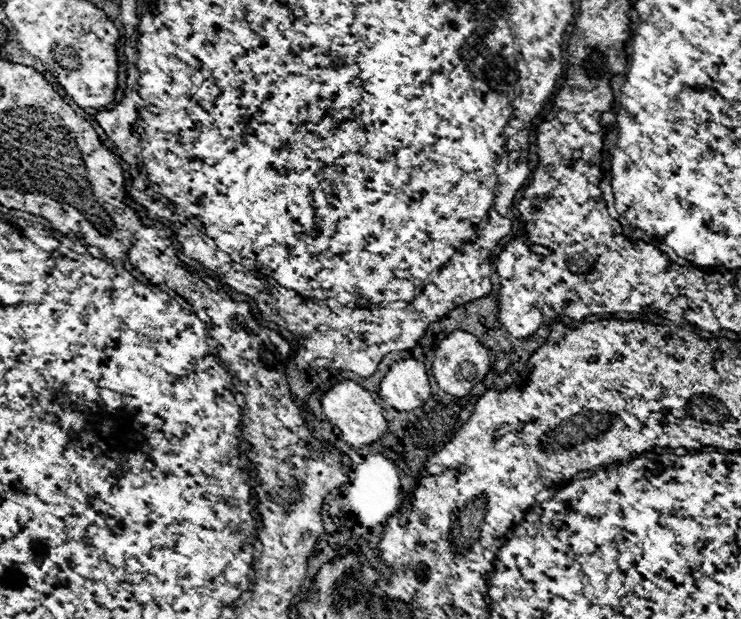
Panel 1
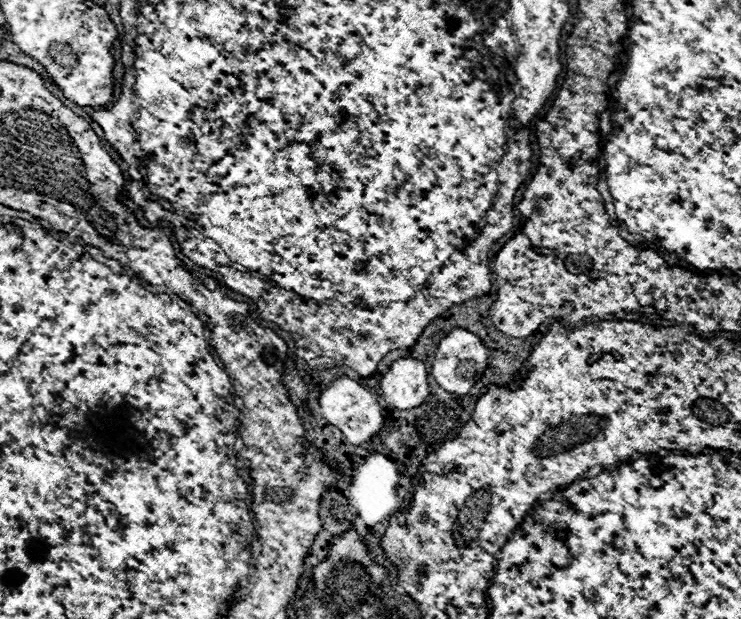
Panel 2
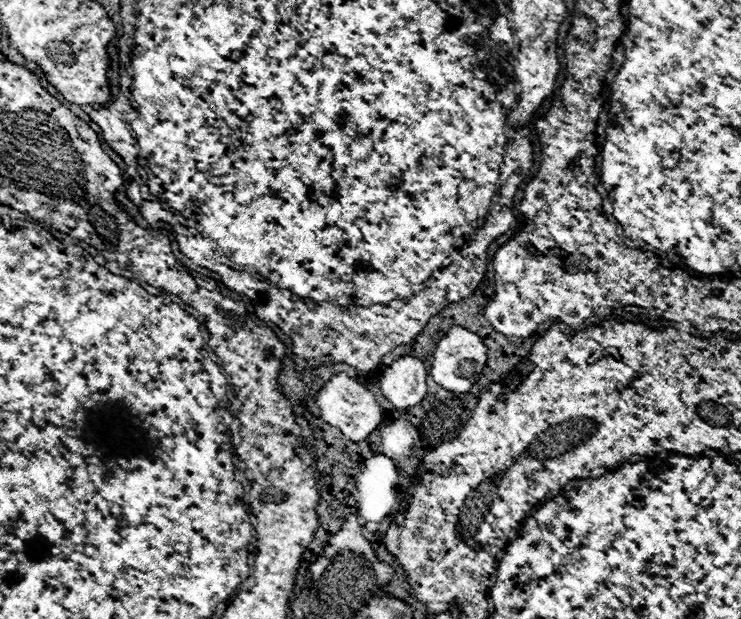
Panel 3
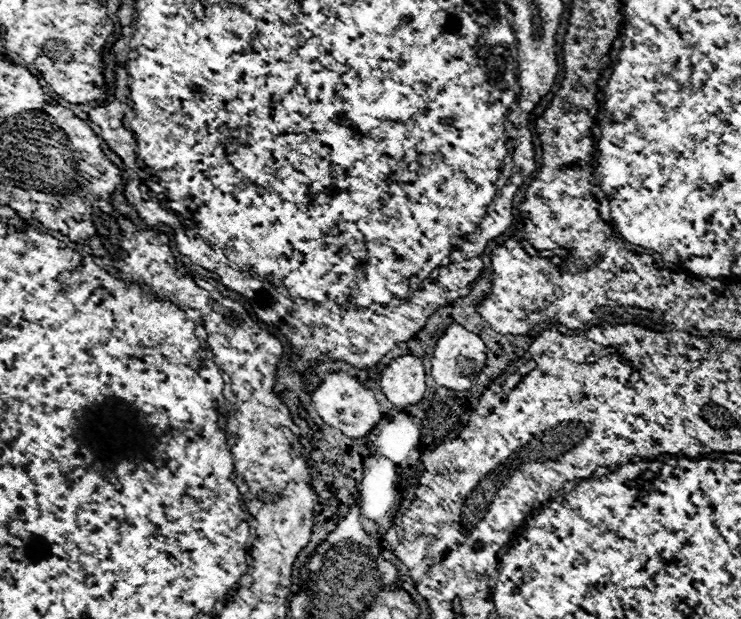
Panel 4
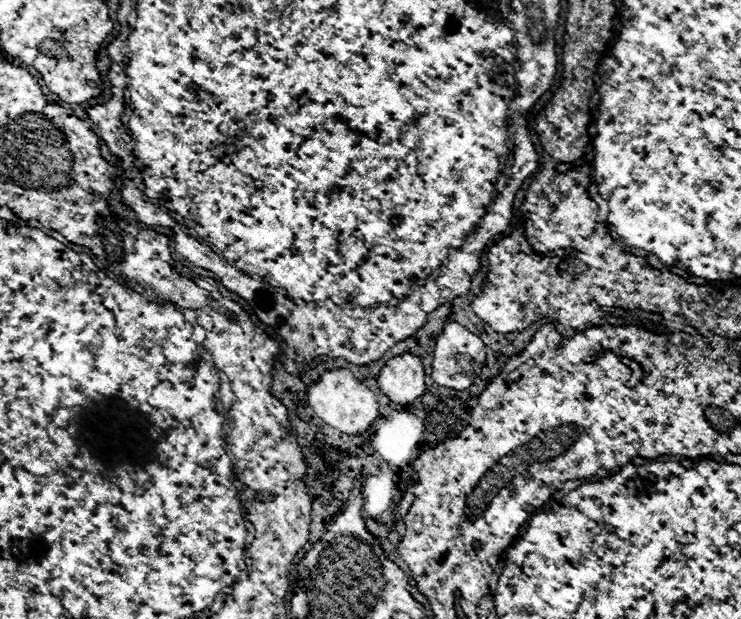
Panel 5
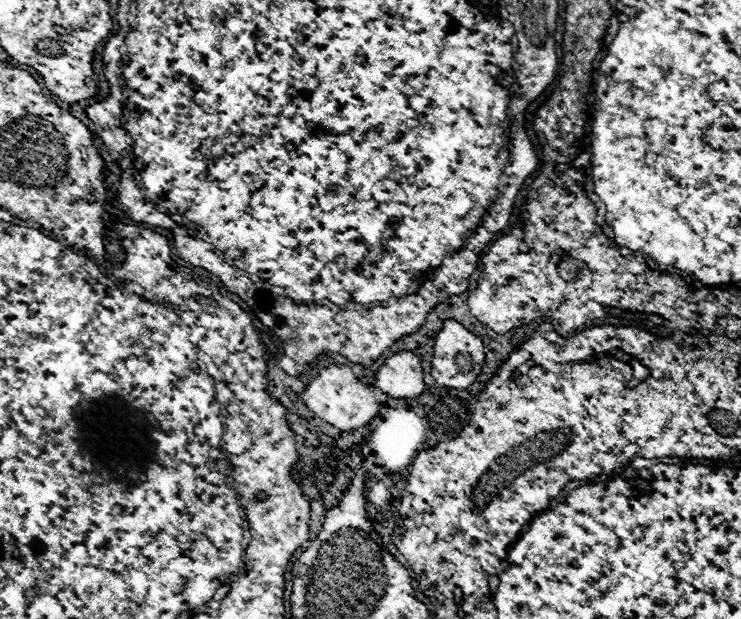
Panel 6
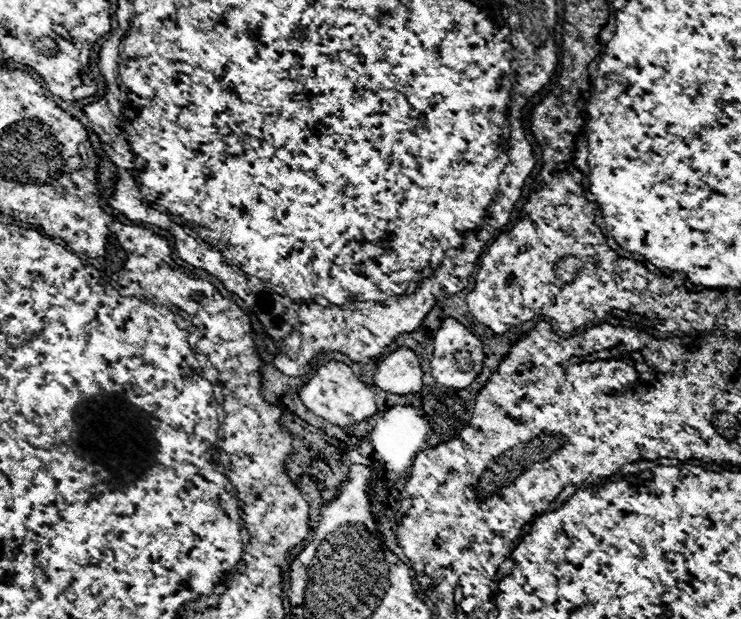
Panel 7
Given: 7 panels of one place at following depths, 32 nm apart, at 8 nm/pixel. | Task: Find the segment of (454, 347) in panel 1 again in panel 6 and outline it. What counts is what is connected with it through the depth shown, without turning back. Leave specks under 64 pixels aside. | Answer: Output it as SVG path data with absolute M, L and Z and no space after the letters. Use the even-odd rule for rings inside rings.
M444 320L440 332L434 338L434 358L432 358L432 376L440 386L464 390L468 388L480 374L484 366L484 344L478 336L466 330L456 320Z

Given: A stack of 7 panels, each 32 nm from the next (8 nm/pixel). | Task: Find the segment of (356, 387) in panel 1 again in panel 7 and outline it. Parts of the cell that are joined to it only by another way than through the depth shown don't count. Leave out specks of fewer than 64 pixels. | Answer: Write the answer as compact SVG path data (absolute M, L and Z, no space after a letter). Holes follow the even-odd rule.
M330 360L324 366L320 366L318 372L298 390L298 396L310 412L338 426L350 426L354 422L366 420L378 410L374 402L374 392L354 376L350 366L336 360Z

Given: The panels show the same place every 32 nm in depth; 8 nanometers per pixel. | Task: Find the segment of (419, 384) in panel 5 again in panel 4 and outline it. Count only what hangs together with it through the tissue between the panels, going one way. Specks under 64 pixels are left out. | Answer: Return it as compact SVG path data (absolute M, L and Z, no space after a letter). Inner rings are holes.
M410 354L394 358L380 374L378 384L382 394L396 406L406 408L422 400L426 392L426 372L422 360Z

